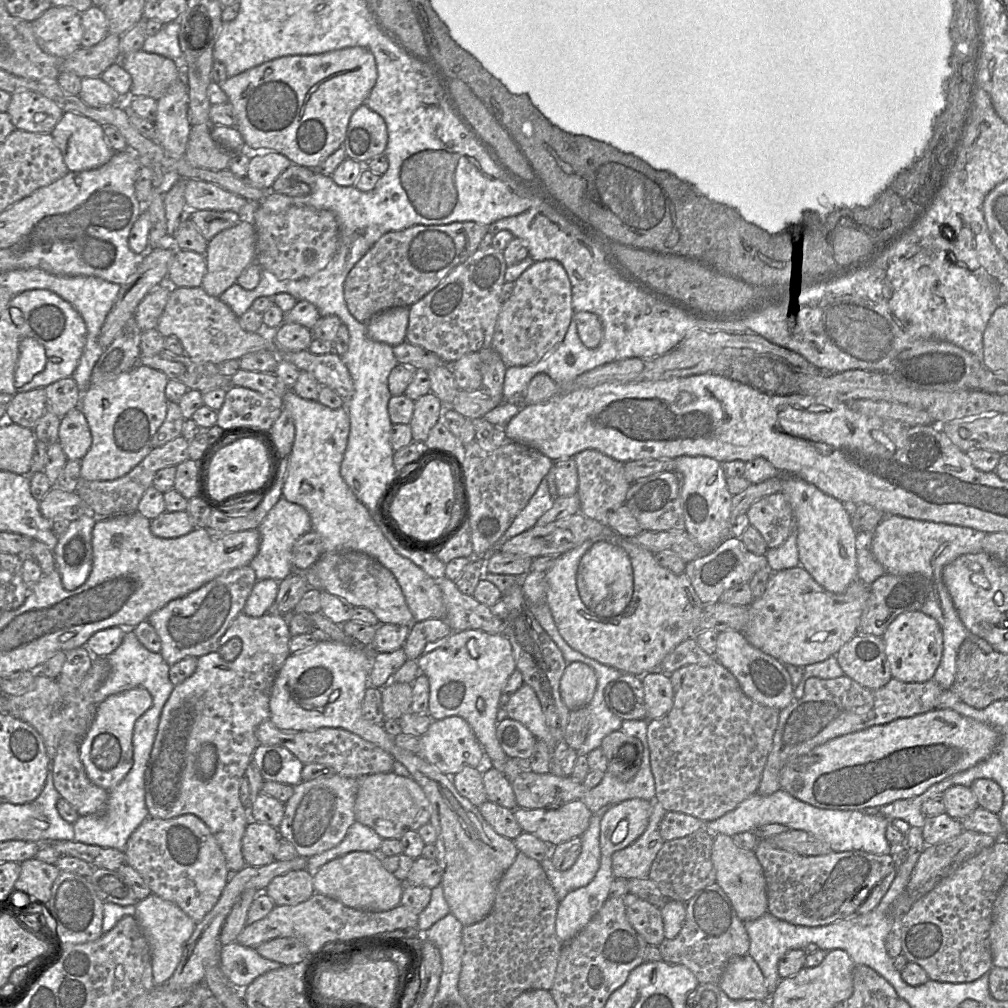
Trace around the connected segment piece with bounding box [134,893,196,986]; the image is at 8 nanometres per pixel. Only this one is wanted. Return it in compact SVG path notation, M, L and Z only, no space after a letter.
M151 893L135 905L135 919L142 928L151 950L152 975L155 986L164 985L174 974L196 923L176 904Z

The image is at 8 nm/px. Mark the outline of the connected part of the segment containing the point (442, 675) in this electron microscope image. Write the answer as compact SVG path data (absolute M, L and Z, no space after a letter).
M470 629L452 632L446 642L430 649L417 659L420 673L429 680L430 694L427 714L433 720L449 716L464 718L486 753L486 762L504 774L508 756L496 737L500 694L516 669L513 649L503 634L489 634Z

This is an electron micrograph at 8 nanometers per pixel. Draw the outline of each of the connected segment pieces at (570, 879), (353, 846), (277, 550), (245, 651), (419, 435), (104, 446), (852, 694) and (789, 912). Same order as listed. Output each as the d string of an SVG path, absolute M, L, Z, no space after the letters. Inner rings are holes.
M605 805L593 813L587 830L581 836L581 853L568 870L557 870L550 858L540 862L559 902L569 892L588 885L595 877L600 866L601 857L599 843L600 822L610 806L612 805Z
M355 821L335 847L307 859L306 869L316 873L327 862L353 851L379 852L382 838L370 827Z
M282 496L274 507L268 512L262 523L258 526L257 530L260 534L260 547L257 555L249 564L253 568L257 580L274 579L280 582L292 573L299 572L294 569L292 548L299 537L312 530L311 518L307 510L298 504L289 502Z
M241 612L217 642L216 650L198 657L194 673L173 688L162 709L157 735L145 770L145 803L149 816L171 819L193 814L200 818L217 840L231 874L246 866L242 855L242 838L250 815L248 808L240 800L240 784L259 744L256 728L270 717L272 687L285 660L291 654L291 637L288 616L268 612L261 617L251 617ZM204 744L212 744L217 752L215 773L206 780L200 778L196 771L197 755Z
M432 392L420 397L414 404L410 421L413 441L424 443L430 430L442 419L444 404Z
M139 364L114 379L86 388L80 408L90 427L92 445L81 460L83 481L110 481L123 477L151 452L152 438L167 415L165 389L168 381L163 372Z
M845 675L835 679L808 679L804 687L804 696L799 700L794 699L780 711L772 749L757 793L768 796L781 790L779 774L790 758L808 753L839 736L934 710L936 699L943 691L934 679L906 683L892 678L879 689L865 688Z
M759 840L754 853L763 868L766 880L767 912L790 924L808 927L828 925L857 914L858 907L866 900L871 890L896 869L898 864L890 854L878 855L861 850L804 856L777 848L767 840Z

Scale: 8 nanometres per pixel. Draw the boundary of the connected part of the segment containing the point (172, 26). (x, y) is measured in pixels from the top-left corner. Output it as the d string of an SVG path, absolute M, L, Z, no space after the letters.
M179 21L165 24L156 35L146 38L142 50L164 56L175 62L183 62L183 52L179 44L179 31Z

